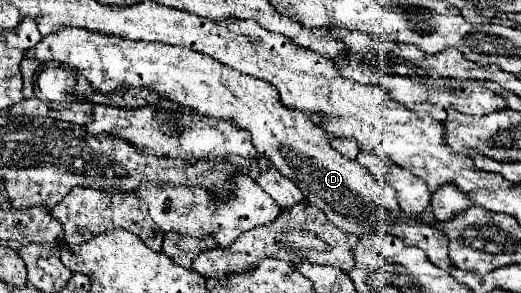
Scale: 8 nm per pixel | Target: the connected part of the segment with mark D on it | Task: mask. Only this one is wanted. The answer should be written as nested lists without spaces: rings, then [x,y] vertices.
[[[64,28],[42,40],[26,52],[32,60],[56,60],[78,70],[98,92],[114,92],[116,88],[144,86],[162,98],[192,108],[202,116],[232,118],[238,126],[252,132],[252,142],[260,154],[266,154],[274,168],[288,180],[294,180],[310,204],[326,214],[326,218],[342,232],[366,236],[374,232],[390,232],[406,242],[412,236],[408,218],[402,214],[390,184],[376,182],[370,172],[356,160],[348,160],[330,146],[328,134],[312,122],[306,112],[288,110],[278,100],[278,90],[264,80],[226,68],[218,60],[158,42],[122,40],[118,36],[102,36],[102,32],[86,32],[86,28]]]

